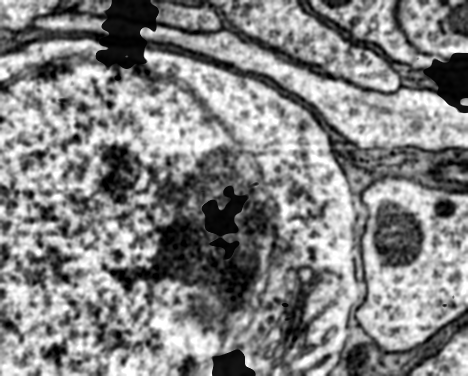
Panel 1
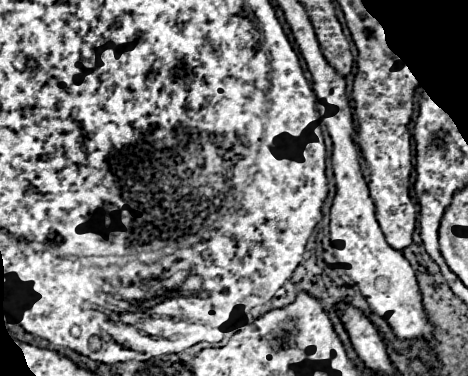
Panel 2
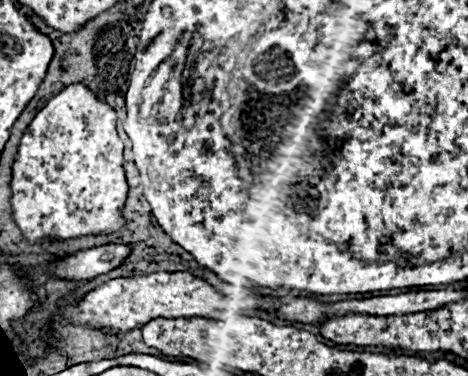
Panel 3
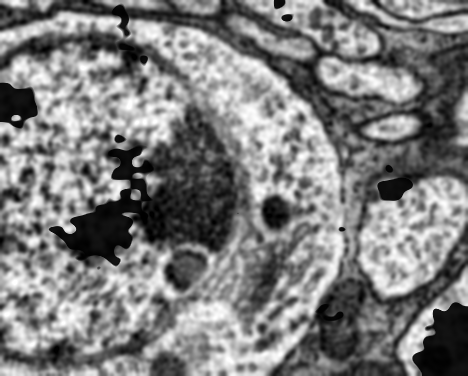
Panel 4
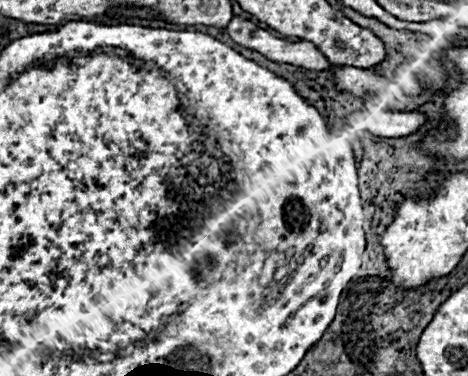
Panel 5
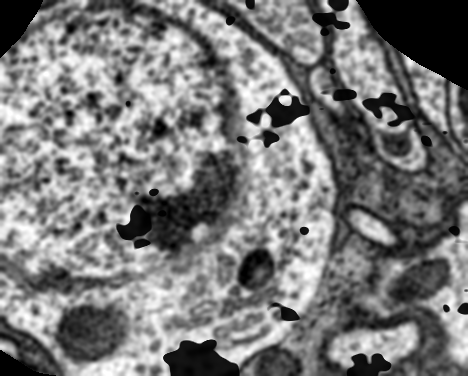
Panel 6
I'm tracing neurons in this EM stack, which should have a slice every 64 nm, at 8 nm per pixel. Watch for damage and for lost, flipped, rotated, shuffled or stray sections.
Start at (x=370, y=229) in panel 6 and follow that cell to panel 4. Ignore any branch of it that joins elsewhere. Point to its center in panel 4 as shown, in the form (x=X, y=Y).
(x=396, y=128)

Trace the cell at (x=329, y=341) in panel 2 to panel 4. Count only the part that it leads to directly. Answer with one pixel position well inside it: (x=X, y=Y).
(x=411, y=227)

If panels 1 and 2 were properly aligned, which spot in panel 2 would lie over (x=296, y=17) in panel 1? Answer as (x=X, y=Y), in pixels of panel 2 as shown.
(x=396, y=123)

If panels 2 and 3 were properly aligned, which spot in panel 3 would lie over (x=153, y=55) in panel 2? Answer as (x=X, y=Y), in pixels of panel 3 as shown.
(x=414, y=159)

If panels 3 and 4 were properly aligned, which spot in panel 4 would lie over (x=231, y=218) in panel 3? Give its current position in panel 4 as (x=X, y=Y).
(x=268, y=135)

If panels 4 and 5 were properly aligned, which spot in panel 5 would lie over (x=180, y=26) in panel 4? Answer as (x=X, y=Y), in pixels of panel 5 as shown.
(x=187, y=35)

